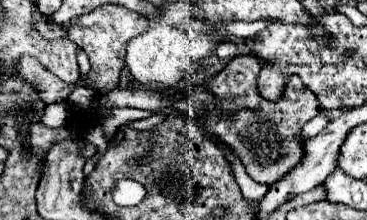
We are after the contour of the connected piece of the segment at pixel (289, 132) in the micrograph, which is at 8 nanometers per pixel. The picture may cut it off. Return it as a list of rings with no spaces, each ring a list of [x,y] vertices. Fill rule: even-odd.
[[[238,54],[238,56],[234,56],[220,72],[212,74],[210,78],[206,78],[204,84],[198,84],[198,86],[192,90],[192,94],[184,92],[182,88],[142,86],[142,84],[138,84],[134,78],[130,80],[130,88],[154,88],[154,90],[162,92],[164,96],[172,98],[172,100],[174,100],[174,106],[176,106],[178,110],[182,110],[184,114],[192,116],[192,118],[200,118],[200,116],[192,110],[192,106],[204,104],[202,122],[204,122],[206,130],[212,132],[214,136],[218,136],[234,154],[240,156],[240,160],[242,160],[242,164],[244,164],[244,168],[246,168],[246,172],[248,172],[248,176],[250,176],[252,180],[270,186],[270,184],[282,180],[292,168],[296,168],[296,166],[302,162],[302,156],[304,156],[302,126],[304,126],[308,120],[312,120],[322,108],[320,108],[320,104],[318,104],[316,94],[310,92],[310,90],[304,86],[304,82],[298,80],[300,76],[296,76],[296,74],[286,78],[286,90],[284,90],[282,98],[278,98],[278,100],[266,100],[266,98],[262,98],[260,92],[258,92],[258,76],[260,76],[260,72],[262,72],[262,64],[260,64],[258,56],[254,56],[254,54]],[[222,106],[236,106],[236,108],[234,108],[232,112],[224,112]]]

